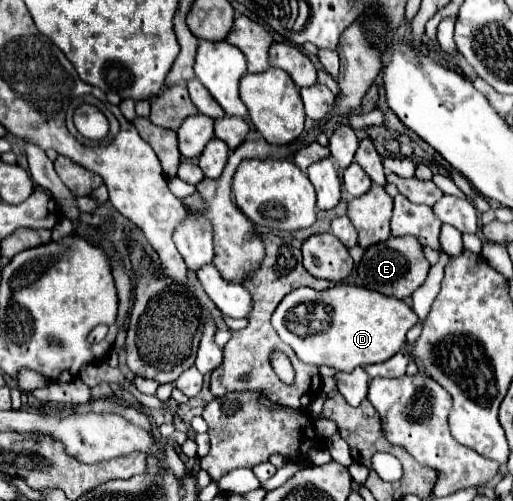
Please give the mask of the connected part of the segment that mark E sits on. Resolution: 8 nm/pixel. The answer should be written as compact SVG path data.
M390 236L386 242L378 242L370 248L366 248L366 252L358 264L358 278L360 278L360 284L368 290L376 290L380 294L404 300L404 298L412 296L412 292L418 286L424 284L424 280L428 276L428 268L430 268L430 264L424 258L422 246L416 238Z

